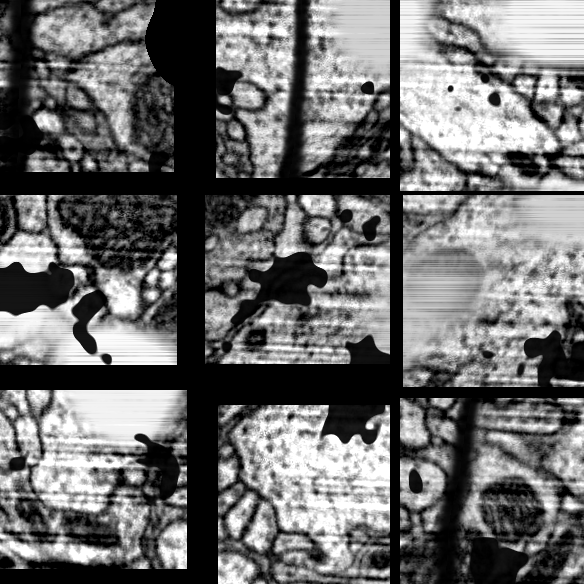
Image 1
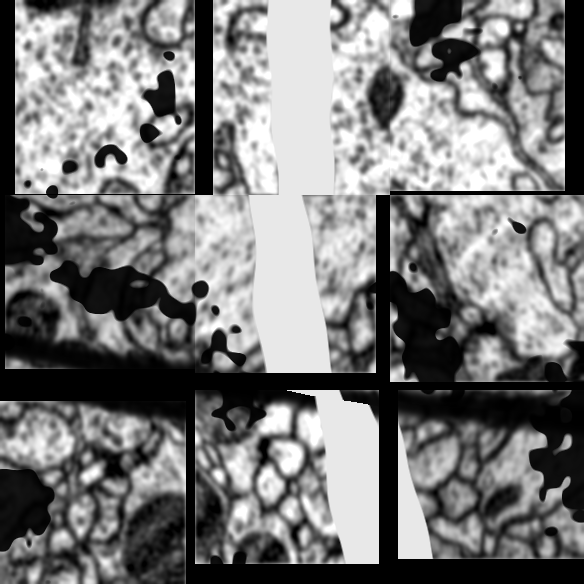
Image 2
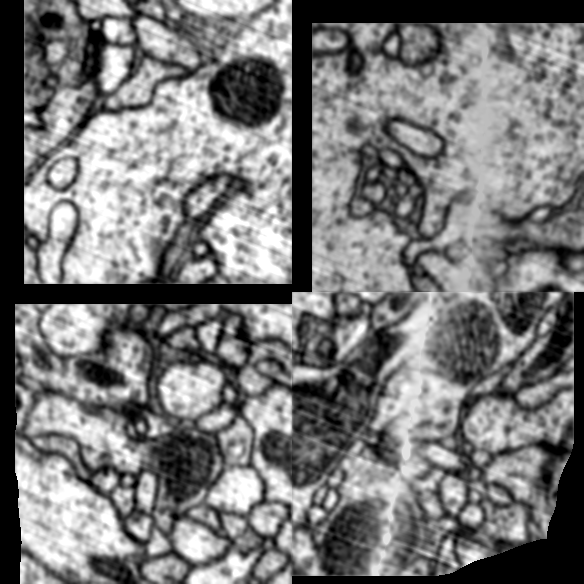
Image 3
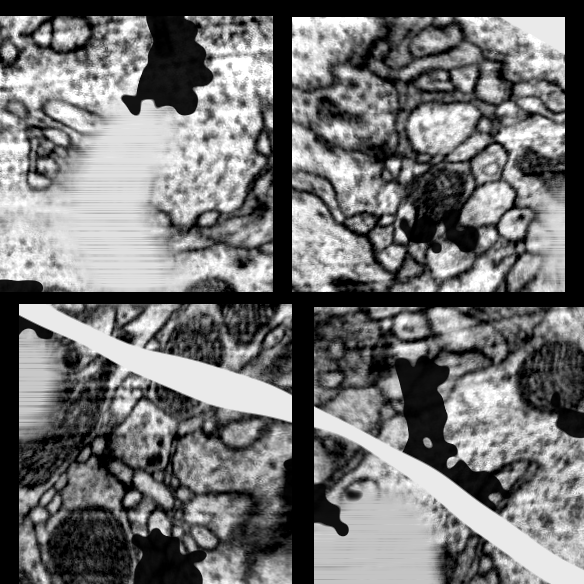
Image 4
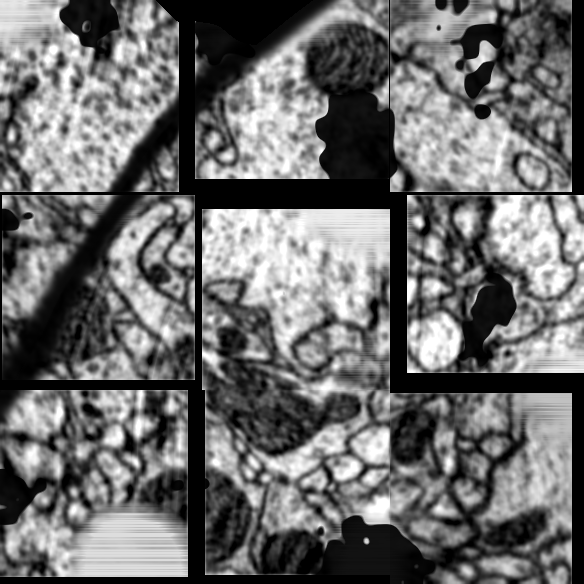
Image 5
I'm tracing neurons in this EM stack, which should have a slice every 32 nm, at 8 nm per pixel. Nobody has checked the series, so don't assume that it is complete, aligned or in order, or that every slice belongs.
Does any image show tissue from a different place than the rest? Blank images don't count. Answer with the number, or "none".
none

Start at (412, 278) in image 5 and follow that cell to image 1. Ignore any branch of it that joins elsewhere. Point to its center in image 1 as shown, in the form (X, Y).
(236, 520)

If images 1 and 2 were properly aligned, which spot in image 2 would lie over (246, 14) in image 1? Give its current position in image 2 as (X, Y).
(158, 45)

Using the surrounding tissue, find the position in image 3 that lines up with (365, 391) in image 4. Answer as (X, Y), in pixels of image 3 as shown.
(78, 89)

